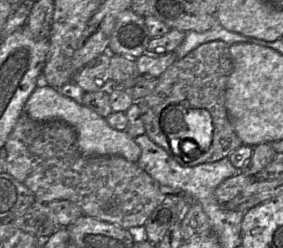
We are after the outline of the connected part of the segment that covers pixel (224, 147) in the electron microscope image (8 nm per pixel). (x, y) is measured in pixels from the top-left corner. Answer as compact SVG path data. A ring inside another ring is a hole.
M220 40L203 43L176 60L158 78L152 92L135 101L140 108L145 134L183 166L193 167L228 157L242 145L225 106L225 91L232 72L230 46ZM186 140L197 144L193 154L184 153L182 144Z

